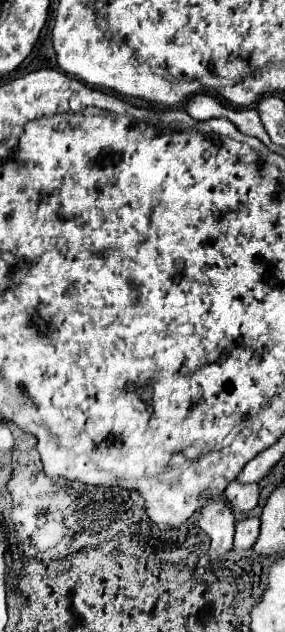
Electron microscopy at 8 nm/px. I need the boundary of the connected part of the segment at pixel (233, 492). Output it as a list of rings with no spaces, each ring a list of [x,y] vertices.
[[[233,480],[225,488],[225,498],[237,512],[249,512],[257,506],[259,500],[259,486],[257,484],[239,484],[239,480]]]

